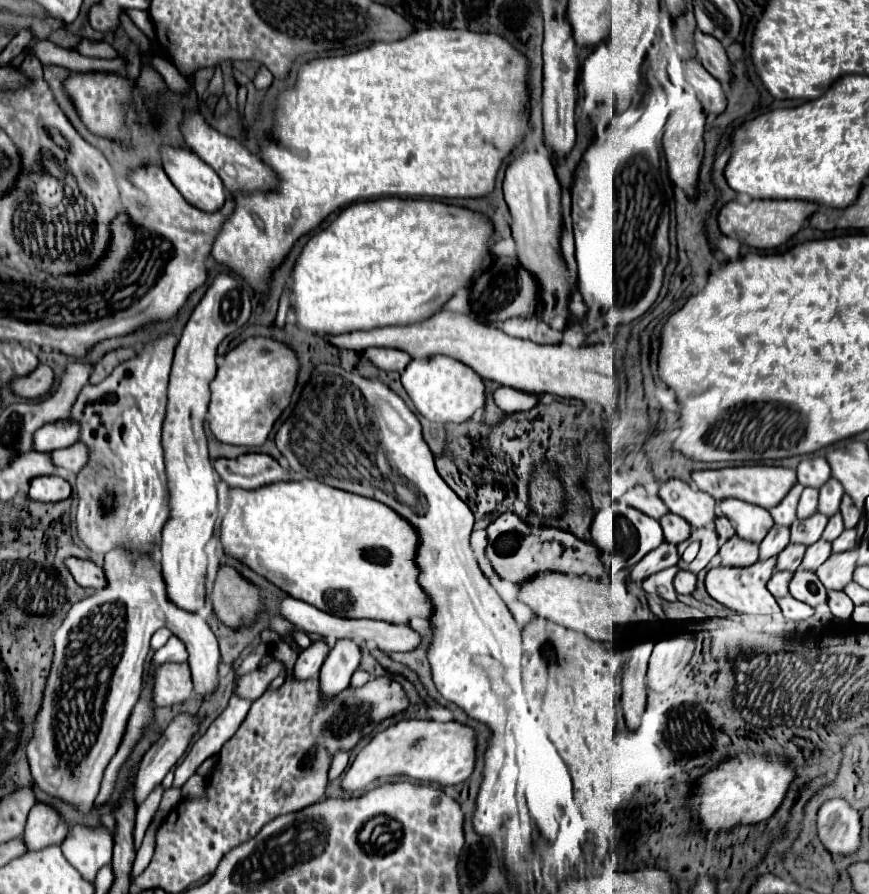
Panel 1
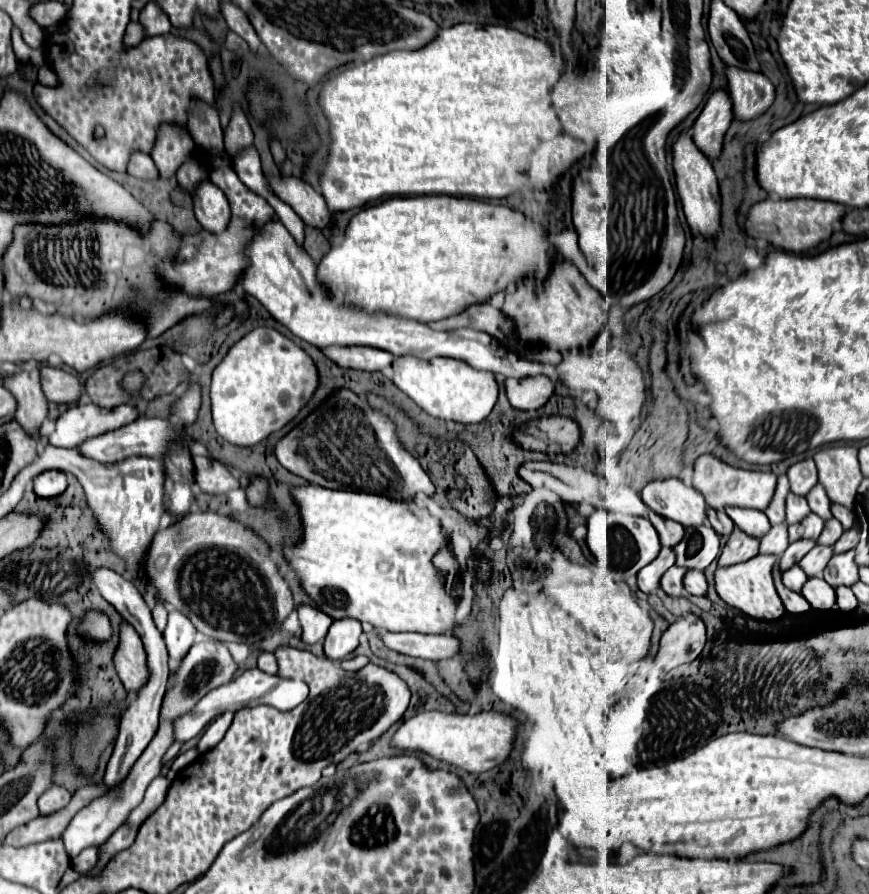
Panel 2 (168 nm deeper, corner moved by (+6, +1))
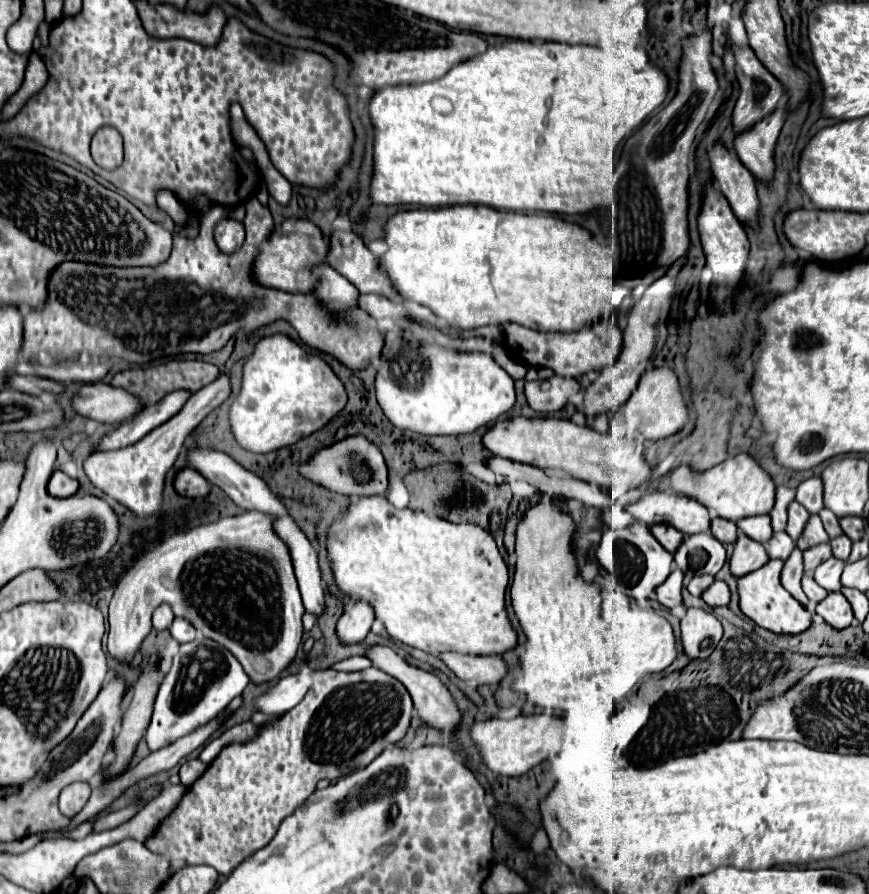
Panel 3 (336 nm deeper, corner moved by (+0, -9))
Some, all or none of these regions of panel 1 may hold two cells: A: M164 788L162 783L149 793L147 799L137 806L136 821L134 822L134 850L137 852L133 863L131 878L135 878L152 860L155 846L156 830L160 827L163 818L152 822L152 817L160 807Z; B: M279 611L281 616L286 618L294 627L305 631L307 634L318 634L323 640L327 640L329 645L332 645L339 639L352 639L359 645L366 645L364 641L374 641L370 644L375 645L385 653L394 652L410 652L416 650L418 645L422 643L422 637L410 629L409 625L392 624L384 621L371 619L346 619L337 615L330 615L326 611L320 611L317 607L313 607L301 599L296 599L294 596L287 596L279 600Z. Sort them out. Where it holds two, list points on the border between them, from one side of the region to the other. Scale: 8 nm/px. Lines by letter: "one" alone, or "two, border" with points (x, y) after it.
A: two, border (153, 822), (145, 830), (137, 852)
B: one

